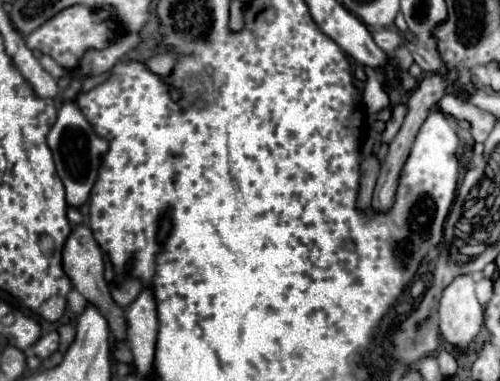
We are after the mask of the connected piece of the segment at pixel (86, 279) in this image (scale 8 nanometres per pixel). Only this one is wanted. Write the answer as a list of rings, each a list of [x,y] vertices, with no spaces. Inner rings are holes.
[[[77,225],[73,227],[67,243],[65,243],[65,249],[63,249],[63,269],[65,273],[69,275],[73,287],[89,301],[93,303],[103,315],[105,319],[109,321],[109,327],[111,327],[111,335],[115,341],[125,341],[125,335],[127,335],[127,319],[125,319],[125,309],[121,305],[117,305],[111,297],[111,291],[109,291],[109,285],[105,283],[103,279],[103,253],[101,253],[101,247],[97,245],[91,229],[87,225]]]

